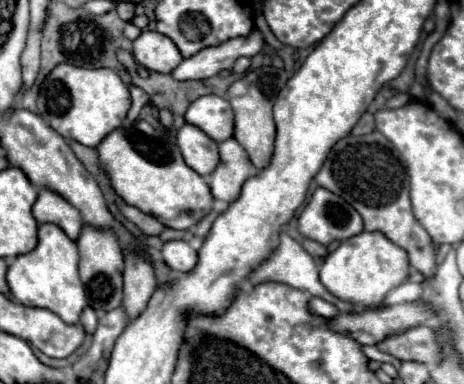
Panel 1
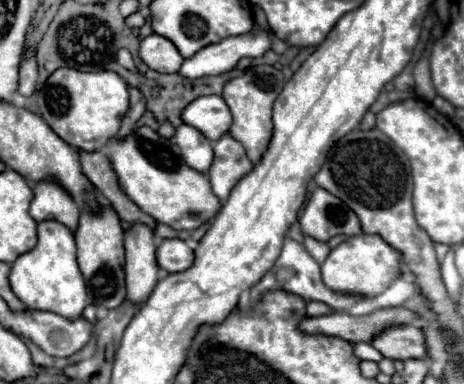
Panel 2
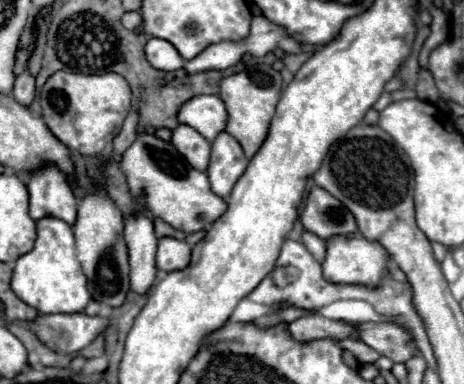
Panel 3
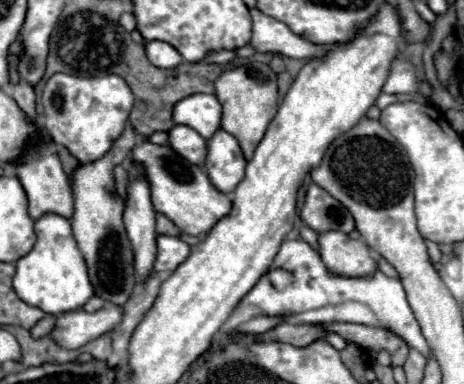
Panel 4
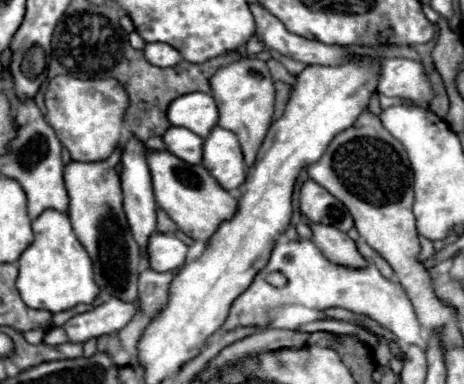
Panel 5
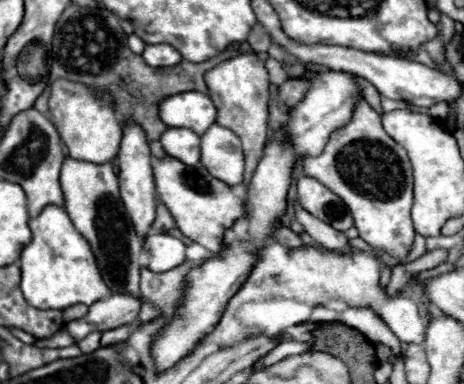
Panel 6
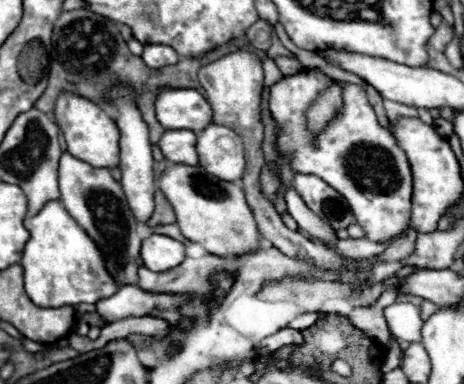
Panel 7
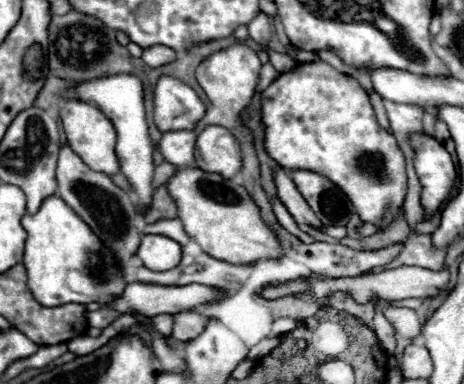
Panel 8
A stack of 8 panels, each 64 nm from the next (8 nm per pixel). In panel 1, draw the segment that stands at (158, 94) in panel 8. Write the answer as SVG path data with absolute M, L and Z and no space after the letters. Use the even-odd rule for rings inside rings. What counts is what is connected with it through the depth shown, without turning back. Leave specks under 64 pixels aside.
M200 96L186 112L186 122L204 130L212 140L224 142L234 136L234 114L222 96Z

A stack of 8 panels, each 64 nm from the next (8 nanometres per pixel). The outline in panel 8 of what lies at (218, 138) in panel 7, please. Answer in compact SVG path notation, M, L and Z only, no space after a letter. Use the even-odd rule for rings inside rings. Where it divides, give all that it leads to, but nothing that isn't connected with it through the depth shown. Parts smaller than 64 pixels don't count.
M206 126L196 140L196 166L204 168L204 172L220 174L226 180L236 176L242 168L242 152L240 142L234 138L234 134L224 126Z

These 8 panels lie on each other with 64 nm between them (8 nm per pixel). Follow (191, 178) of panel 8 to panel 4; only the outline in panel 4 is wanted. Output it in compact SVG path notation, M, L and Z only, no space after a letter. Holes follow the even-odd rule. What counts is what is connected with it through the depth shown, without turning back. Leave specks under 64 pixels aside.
M144 140L142 144L132 148L130 160L144 168L146 180L150 184L154 210L164 214L168 220L172 220L180 232L192 236L208 234L212 230L212 224L224 218L232 208L230 198L222 192L216 192L216 188L212 188L204 168L192 164L188 166L188 162L184 162L184 158L178 156L168 144L160 146L160 144L152 144L150 140Z

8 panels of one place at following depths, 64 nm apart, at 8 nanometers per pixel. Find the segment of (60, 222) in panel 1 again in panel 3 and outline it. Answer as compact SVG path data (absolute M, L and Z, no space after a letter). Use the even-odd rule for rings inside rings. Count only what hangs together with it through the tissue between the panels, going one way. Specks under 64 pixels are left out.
M46 166L28 176L30 192L30 216L34 220L54 216L66 224L76 222L78 202L66 180L66 176L56 166Z

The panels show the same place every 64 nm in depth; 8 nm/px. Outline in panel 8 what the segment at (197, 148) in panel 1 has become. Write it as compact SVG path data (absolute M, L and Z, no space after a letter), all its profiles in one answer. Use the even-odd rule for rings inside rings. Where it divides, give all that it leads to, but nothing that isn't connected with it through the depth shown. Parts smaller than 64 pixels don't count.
M174 130L174 132L164 132L158 146L162 156L170 164L182 168L194 164L194 144L196 144L196 134L192 130Z

